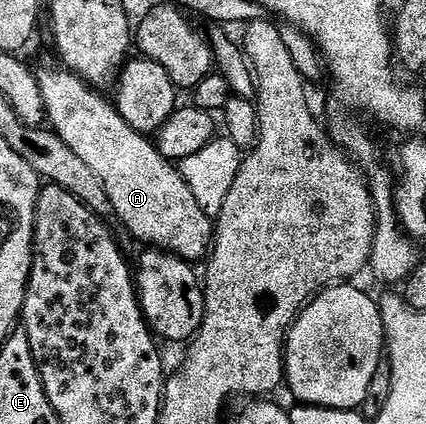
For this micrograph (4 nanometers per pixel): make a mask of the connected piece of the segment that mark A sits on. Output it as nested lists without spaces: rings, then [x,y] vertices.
[[[63,66],[41,67],[36,77],[38,86],[42,86],[44,115],[51,131],[62,138],[62,142],[66,142],[66,146],[70,146],[70,150],[74,150],[74,154],[78,154],[78,158],[82,158],[82,162],[94,170],[94,174],[98,174],[102,186],[106,186],[106,198],[110,198],[112,216],[120,219],[128,227],[129,234],[141,240],[144,246],[151,246],[161,252],[172,252],[189,262],[203,261],[214,243],[214,220],[204,213],[202,206],[198,206],[179,167],[167,160],[145,133],[128,125],[111,99],[103,100],[100,97],[103,95],[75,72],[69,72]]]

